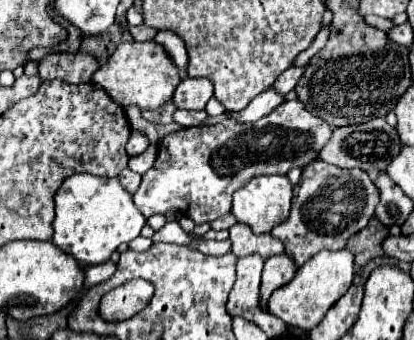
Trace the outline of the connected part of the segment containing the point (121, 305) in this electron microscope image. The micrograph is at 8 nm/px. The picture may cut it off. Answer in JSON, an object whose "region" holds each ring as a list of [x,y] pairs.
{"region":[[[131,280],[107,292],[99,304],[99,316],[107,322],[123,322],[141,312],[153,296],[153,286],[147,280]]]}

